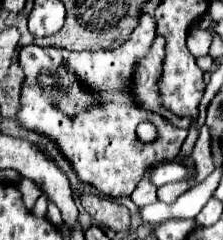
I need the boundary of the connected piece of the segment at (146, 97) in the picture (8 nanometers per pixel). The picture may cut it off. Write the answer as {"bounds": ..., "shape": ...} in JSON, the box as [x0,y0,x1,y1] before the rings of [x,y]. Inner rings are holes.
{"bounds":[133,39,191,129],"shape":[[[155,39],[149,57],[145,57],[137,67],[135,67],[135,77],[133,77],[133,97],[141,103],[141,107],[145,107],[147,111],[165,115],[165,119],[177,127],[189,129],[191,121],[189,119],[181,119],[177,115],[173,115],[171,111],[167,111],[161,103],[161,97],[157,95],[157,79],[161,79],[161,59],[165,57],[165,39]]]}

